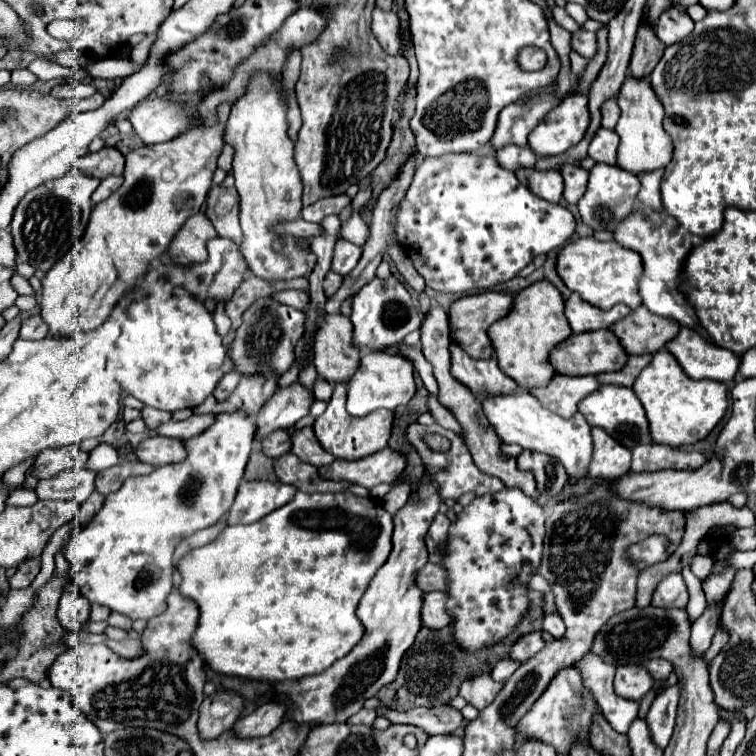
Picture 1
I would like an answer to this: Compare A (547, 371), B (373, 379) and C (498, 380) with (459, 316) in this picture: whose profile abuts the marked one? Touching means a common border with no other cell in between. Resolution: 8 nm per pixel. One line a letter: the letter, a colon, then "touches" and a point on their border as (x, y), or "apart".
A: touches (495, 322)
B: apart
C: touches (468, 353)

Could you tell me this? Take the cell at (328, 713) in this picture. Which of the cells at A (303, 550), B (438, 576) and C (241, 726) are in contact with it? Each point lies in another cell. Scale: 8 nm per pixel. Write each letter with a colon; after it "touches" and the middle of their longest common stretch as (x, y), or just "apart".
A: touches (356, 616)
B: touches (415, 579)
C: touches (284, 714)

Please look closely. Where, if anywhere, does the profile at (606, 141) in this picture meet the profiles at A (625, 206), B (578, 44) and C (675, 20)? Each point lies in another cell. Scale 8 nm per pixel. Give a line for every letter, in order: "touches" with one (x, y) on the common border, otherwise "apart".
A: touches (605, 163)
B: apart
C: apart

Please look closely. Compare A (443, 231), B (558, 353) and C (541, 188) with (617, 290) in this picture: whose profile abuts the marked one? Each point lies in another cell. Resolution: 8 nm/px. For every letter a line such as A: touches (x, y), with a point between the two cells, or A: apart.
A: touches (565, 244)
B: apart
C: apart

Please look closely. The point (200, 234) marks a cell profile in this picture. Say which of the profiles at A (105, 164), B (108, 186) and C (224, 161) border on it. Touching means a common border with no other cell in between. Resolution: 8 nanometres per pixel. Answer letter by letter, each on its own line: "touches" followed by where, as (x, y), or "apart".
A: apart
B: apart
C: apart

